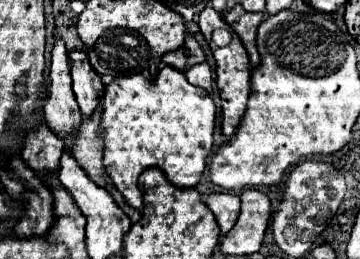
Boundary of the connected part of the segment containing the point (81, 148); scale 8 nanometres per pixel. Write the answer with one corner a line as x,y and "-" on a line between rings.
98,103
96,111
92,117
84,117
84,123
80,123
80,131
76,131
76,143
72,143
72,155
74,159
80,163
80,167
88,173
88,177
104,187
114,201
130,215
136,217
134,209
126,205
124,197
120,195
120,191
114,187
114,183
110,181
110,177
106,175
104,167
102,167
102,139
98,135
98,127
100,127
100,117
102,117
104,105

